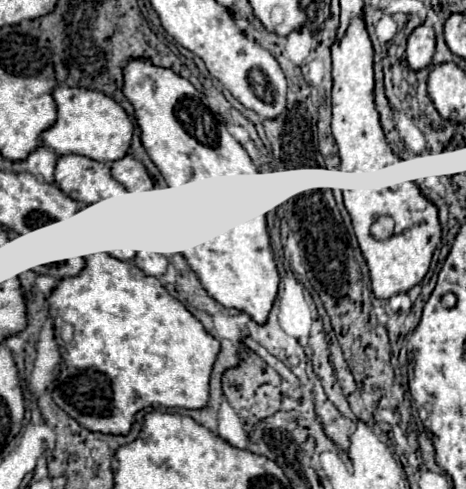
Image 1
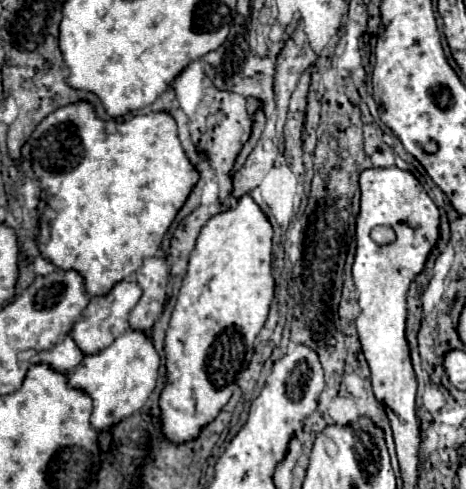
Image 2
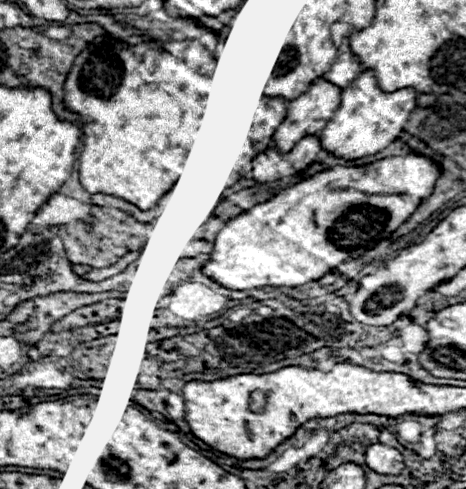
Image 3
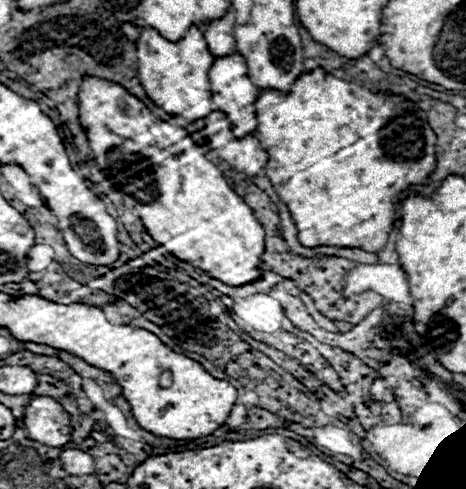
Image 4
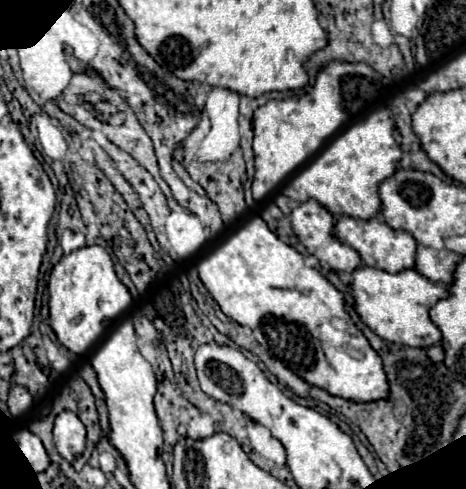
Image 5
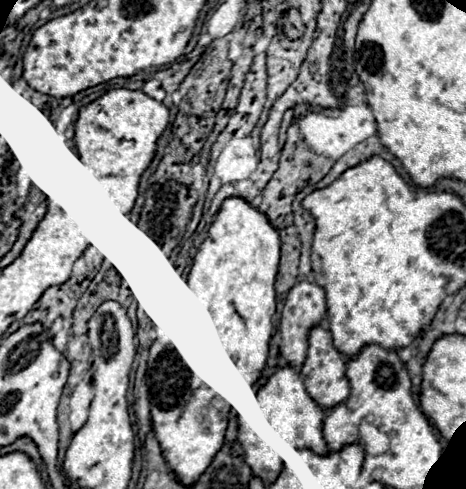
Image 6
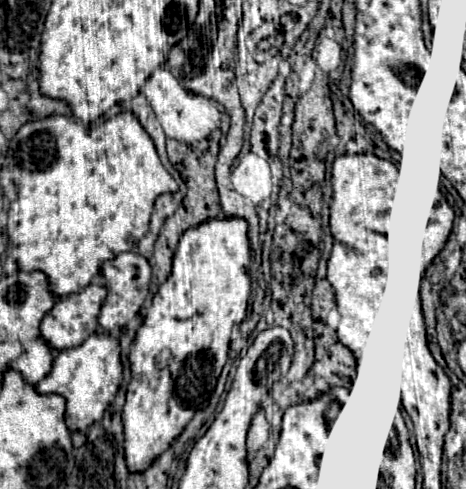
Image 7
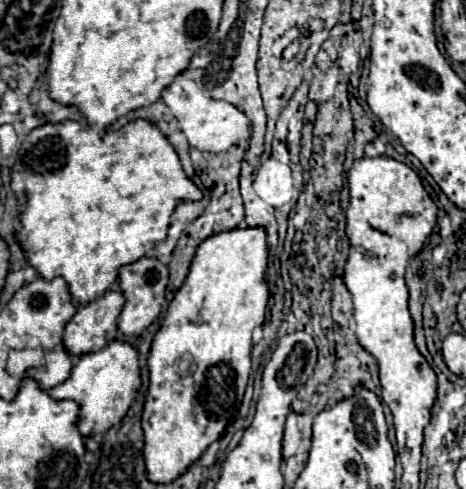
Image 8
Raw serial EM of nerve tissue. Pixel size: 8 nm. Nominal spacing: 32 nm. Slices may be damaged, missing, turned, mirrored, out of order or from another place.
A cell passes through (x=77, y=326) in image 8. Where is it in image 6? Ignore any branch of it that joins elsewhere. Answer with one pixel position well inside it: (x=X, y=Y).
(x=322, y=372)

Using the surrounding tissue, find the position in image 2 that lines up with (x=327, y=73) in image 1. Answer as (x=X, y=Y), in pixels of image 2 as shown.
(x=365, y=378)

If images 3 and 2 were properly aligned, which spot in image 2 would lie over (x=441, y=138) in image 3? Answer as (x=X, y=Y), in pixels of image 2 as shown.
(x=144, y=453)

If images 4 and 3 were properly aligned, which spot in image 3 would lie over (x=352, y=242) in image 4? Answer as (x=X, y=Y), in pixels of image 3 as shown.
(x=108, y=187)

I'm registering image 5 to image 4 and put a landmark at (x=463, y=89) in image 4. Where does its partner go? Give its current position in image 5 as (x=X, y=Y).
(x=416, y=42)

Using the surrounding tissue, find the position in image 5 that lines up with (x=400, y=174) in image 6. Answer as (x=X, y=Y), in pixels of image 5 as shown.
(x=284, y=98)

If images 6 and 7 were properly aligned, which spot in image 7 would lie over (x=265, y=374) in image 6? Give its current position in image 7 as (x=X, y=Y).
(x=128, y=350)

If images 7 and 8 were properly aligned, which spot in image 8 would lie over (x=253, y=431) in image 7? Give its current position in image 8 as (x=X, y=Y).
(x=286, y=440)

